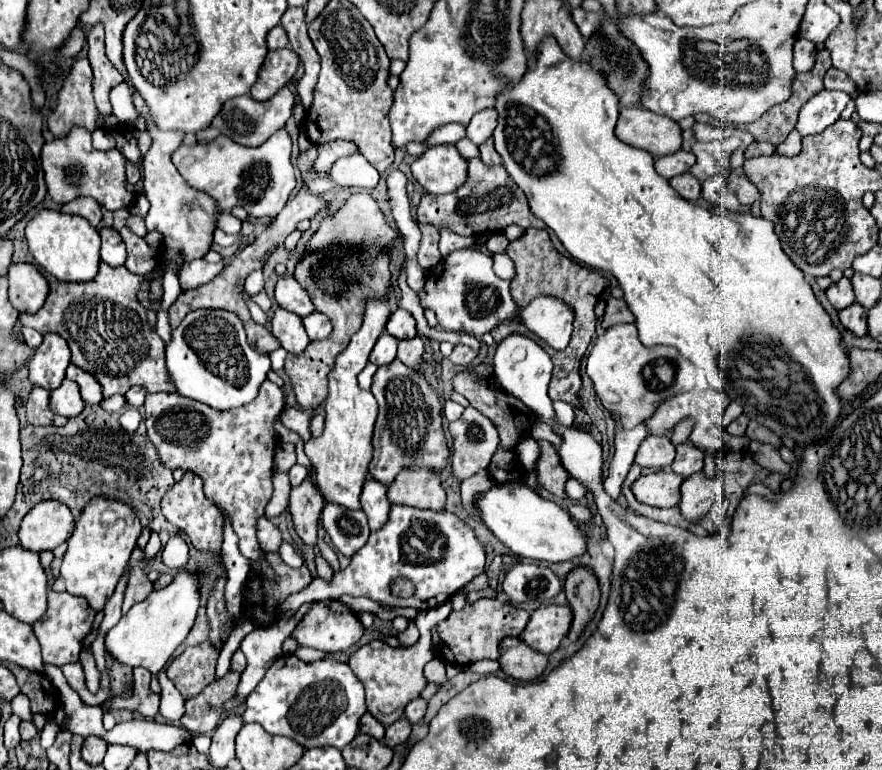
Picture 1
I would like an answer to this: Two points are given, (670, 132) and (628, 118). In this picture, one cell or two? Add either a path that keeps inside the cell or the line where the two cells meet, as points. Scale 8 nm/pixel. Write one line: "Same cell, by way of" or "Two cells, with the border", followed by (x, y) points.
Same cell, by way of (636, 118)

